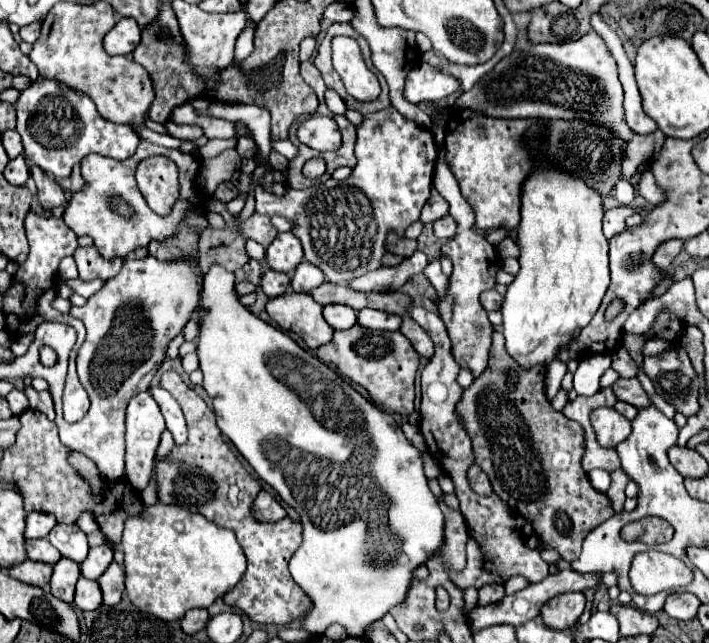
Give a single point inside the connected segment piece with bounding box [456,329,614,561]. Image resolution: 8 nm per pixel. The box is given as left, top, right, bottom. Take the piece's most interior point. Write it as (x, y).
(531, 453)

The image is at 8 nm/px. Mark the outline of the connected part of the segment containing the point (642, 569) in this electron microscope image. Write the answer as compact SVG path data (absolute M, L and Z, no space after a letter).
M654 549L636 555L630 567L630 583L642 595L684 587L690 581L692 571L680 559Z

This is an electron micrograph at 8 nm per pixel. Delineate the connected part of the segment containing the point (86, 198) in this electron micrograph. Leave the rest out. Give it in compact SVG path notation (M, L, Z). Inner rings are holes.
M140 137L140 145L138 145L136 153L132 157L128 157L126 161L116 161L116 159L108 159L108 157L100 157L100 155L86 155L82 159L80 167L82 167L82 177L84 177L86 185L72 195L72 199L66 205L62 219L76 235L92 237L98 253L108 261L116 259L116 257L126 257L130 251L134 251L138 247L148 247L152 241L162 243L162 241L174 237L178 227L184 225L186 215L198 207L204 209L210 201L210 197L204 191L200 191L198 183L194 181L194 179L198 179L198 173L200 173L200 161L196 155L182 153L178 149L168 149L168 147L144 141L142 137ZM152 155L164 155L164 157L172 159L180 169L180 189L182 189L182 193L186 193L186 197L180 197L176 201L176 207L172 209L172 213L168 217L156 215L148 207L140 189L136 187L136 179L134 179L136 167L142 159L148 159ZM110 195L120 195L134 207L134 221L128 221L128 225L130 225L128 229L122 229L122 217L118 217L116 213L112 213L108 209L108 197Z

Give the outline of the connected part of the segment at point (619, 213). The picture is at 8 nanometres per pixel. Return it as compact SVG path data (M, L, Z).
M625 206L606 211L602 224L605 237L610 240L614 235L622 232L627 228L625 223L627 217L637 212L640 214L641 211L642 208L633 209Z

